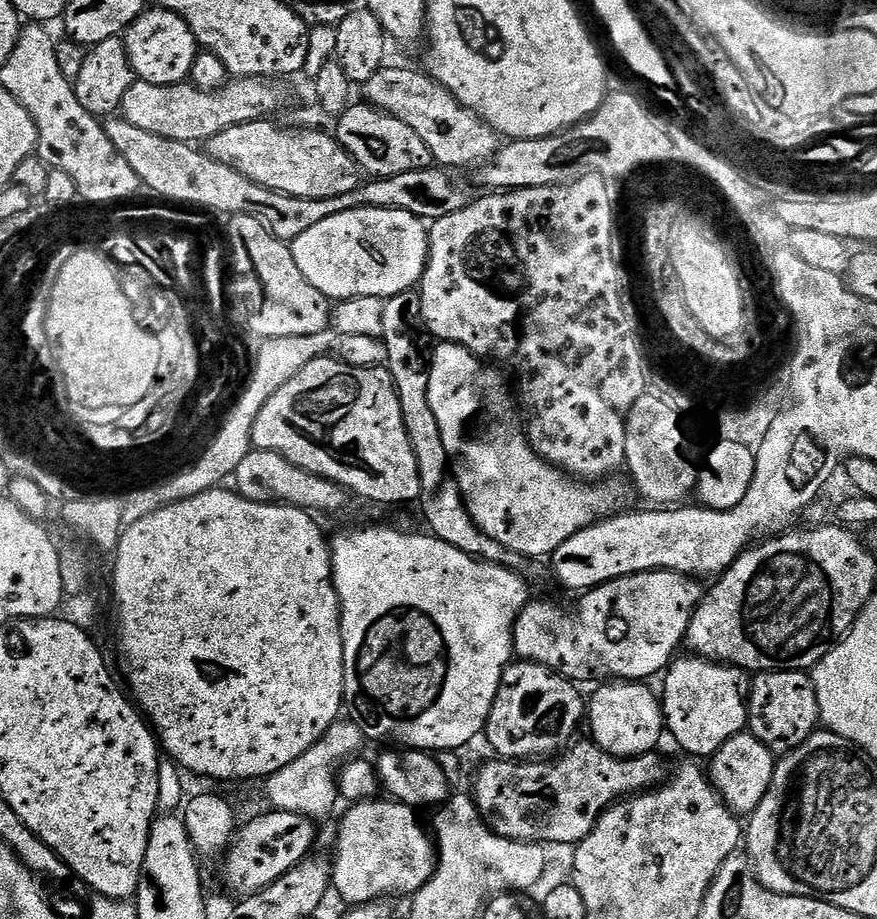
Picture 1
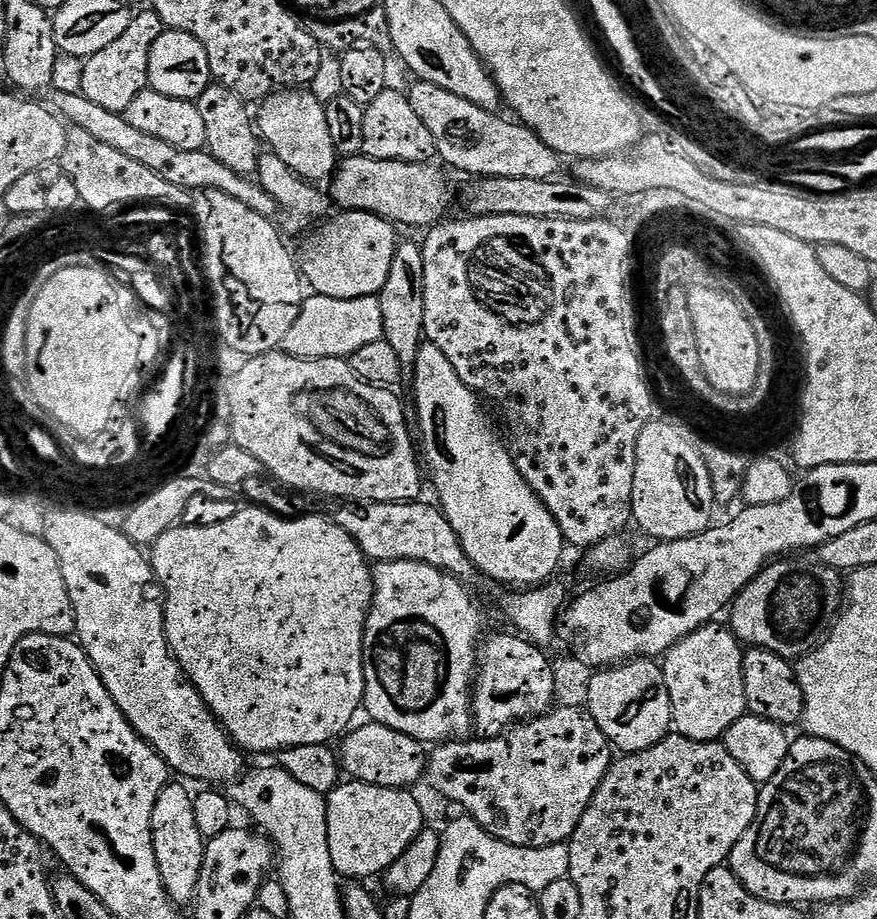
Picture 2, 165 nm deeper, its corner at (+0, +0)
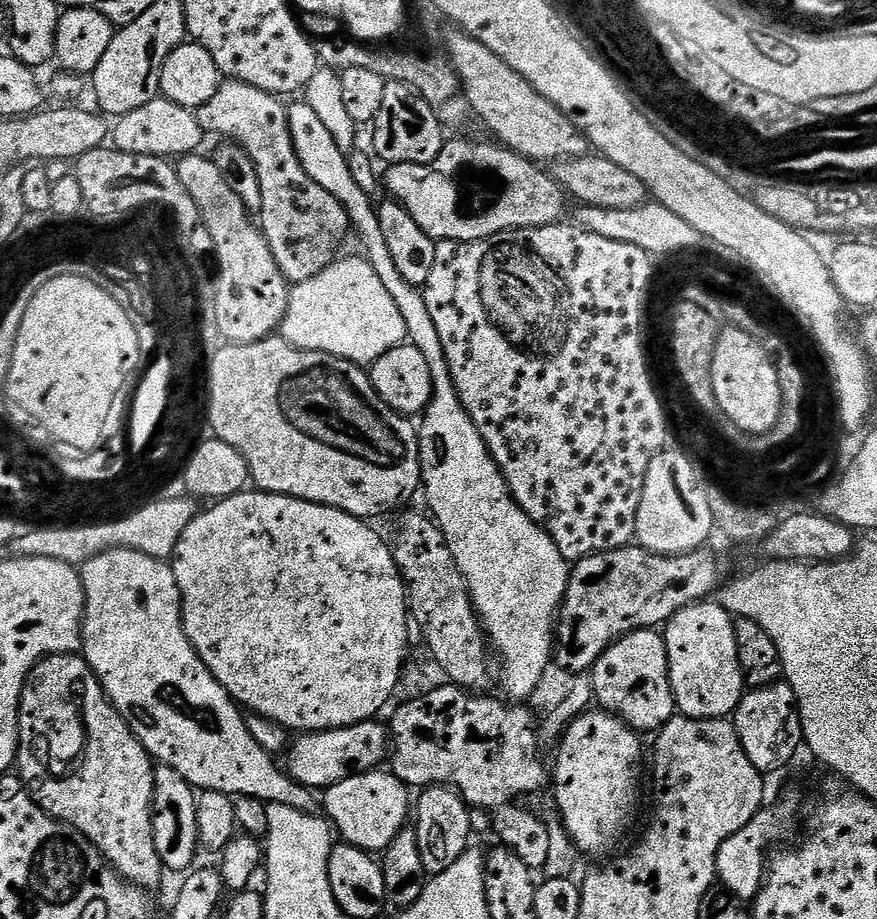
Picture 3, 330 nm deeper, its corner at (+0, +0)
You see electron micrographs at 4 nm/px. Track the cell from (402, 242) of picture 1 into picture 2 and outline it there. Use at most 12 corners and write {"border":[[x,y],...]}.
{"border":[[346,210],[303,237],[317,295],[379,295],[395,225]]}

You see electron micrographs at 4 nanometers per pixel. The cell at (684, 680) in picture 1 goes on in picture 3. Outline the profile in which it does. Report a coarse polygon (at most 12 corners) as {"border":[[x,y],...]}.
{"border":[[687,604],[662,635],[677,713],[731,717],[746,691],[733,617]]}

